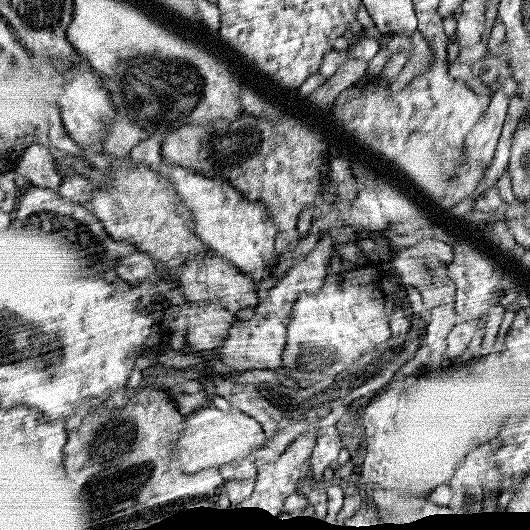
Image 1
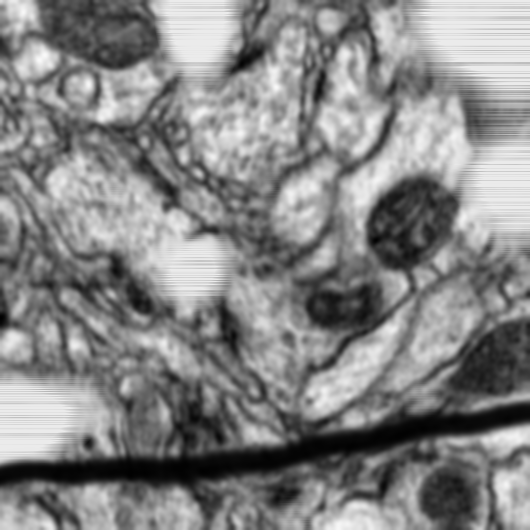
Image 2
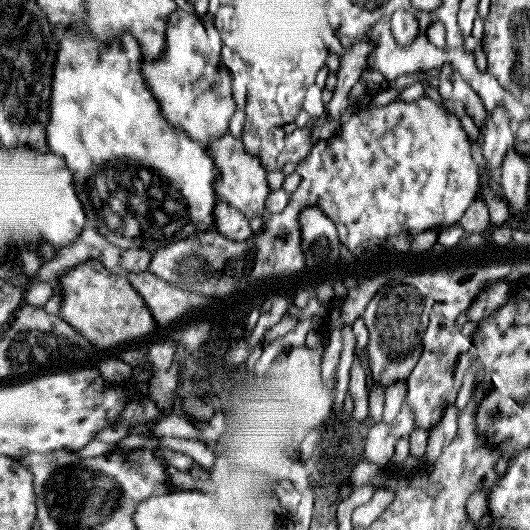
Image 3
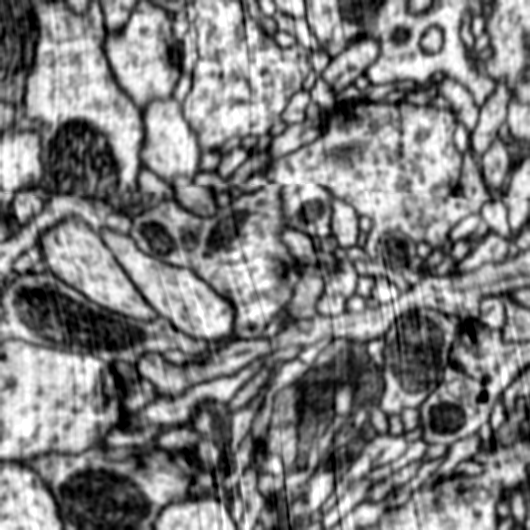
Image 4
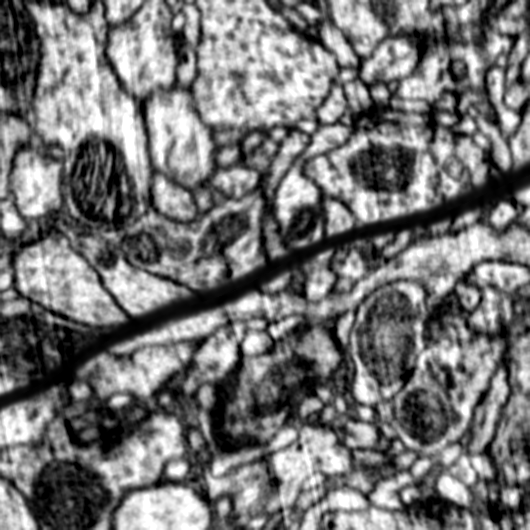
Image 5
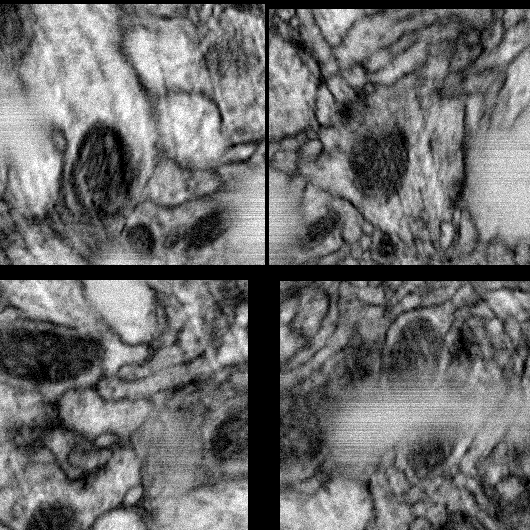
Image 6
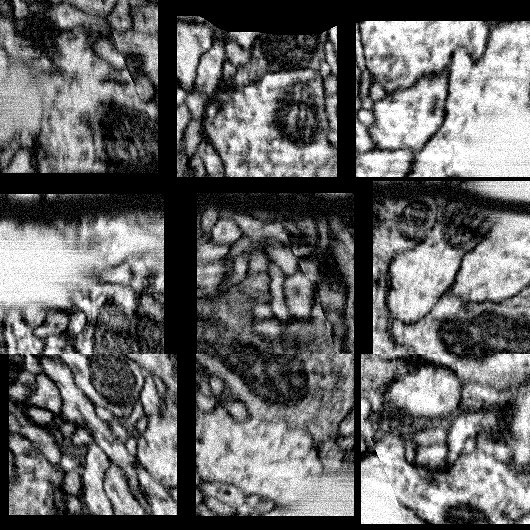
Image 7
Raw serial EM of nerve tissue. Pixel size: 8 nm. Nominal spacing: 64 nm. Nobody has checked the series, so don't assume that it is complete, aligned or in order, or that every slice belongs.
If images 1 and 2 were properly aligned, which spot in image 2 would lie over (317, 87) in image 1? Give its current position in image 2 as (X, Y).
(188, 173)

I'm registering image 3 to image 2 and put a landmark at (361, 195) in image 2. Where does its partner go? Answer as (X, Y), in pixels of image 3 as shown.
(201, 182)

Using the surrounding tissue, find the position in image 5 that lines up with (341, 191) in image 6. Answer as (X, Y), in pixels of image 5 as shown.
(324, 185)

